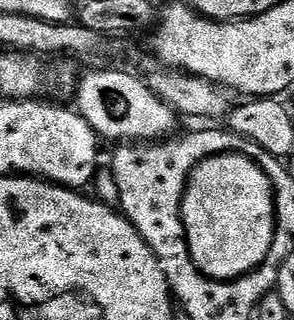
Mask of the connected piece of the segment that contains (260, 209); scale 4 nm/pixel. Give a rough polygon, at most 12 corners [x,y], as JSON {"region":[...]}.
{"region":[[211,159],[185,197],[207,275],[262,268],[277,196],[247,159]]}

